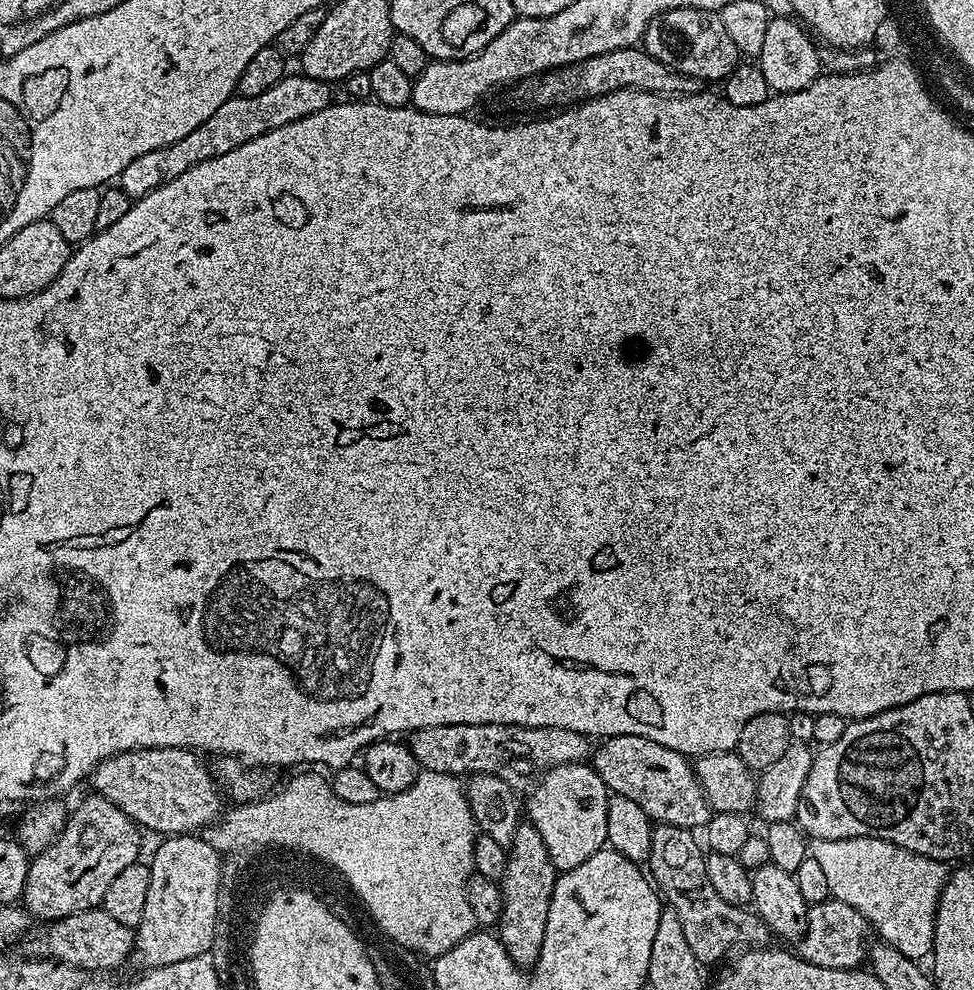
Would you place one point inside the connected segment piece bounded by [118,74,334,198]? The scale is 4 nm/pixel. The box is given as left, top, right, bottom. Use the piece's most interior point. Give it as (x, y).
(240, 119)

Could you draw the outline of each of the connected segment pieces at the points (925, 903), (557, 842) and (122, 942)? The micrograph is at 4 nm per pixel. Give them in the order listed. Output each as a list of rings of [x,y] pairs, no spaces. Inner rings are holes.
[[[863,836],[854,839],[812,840],[809,855],[816,858],[829,883],[831,897],[853,906],[867,918],[869,925],[878,930],[883,943],[894,946],[900,954],[911,960],[927,959],[932,952],[934,922],[936,921],[937,904],[941,890],[950,875],[949,867],[941,860],[926,858],[914,854],[904,847],[890,843],[889,840],[878,840]]]
[[[591,763],[567,764],[550,769],[536,781],[530,795],[528,808],[526,804],[527,819],[536,827],[538,834],[542,834],[542,842],[546,842],[546,850],[557,873],[582,866],[590,854],[605,847],[610,793],[600,775],[592,769]]]
[[[103,906],[70,914],[61,920],[45,923],[41,932],[33,931],[23,937],[23,955],[38,960],[54,960],[58,964],[69,964],[80,968],[85,974],[104,974],[107,968],[118,968],[133,955],[136,946],[136,933],[122,926],[106,914]]]

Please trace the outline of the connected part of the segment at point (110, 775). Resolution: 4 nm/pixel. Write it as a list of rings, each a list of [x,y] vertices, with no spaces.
[[[135,748],[132,752],[123,752],[122,754],[114,754],[110,758],[103,760],[98,764],[90,777],[90,785],[92,784],[92,792],[100,796],[104,800],[114,802],[114,806],[118,806],[122,810],[122,814],[126,814],[136,825],[141,829],[147,830],[149,828],[152,832],[164,832],[160,834],[192,834],[197,830],[203,829],[205,826],[221,819],[222,808],[220,812],[220,796],[222,797],[221,789],[218,787],[218,781],[208,768],[200,760],[201,757],[197,755],[191,748]]]

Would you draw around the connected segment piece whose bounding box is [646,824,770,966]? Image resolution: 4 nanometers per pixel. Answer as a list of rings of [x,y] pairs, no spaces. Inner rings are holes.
[[[656,824],[652,830],[646,868],[648,866],[647,871],[667,907],[682,918],[682,931],[686,934],[690,950],[694,950],[694,958],[698,958],[702,966],[709,966],[715,960],[723,961],[737,950],[767,945],[770,933],[755,911],[730,906],[730,902],[724,901],[715,892],[714,886],[710,886],[704,861],[706,852],[701,841],[696,841],[696,836],[697,833],[691,828]]]

